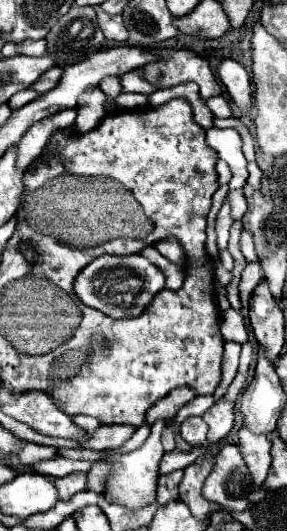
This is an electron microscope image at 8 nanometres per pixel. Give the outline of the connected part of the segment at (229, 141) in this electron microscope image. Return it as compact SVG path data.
M209 129L207 131L207 143L211 149L219 153L221 159L225 159L233 171L233 179L229 183L231 189L243 187L247 181L247 159L241 151L241 137L235 129Z

